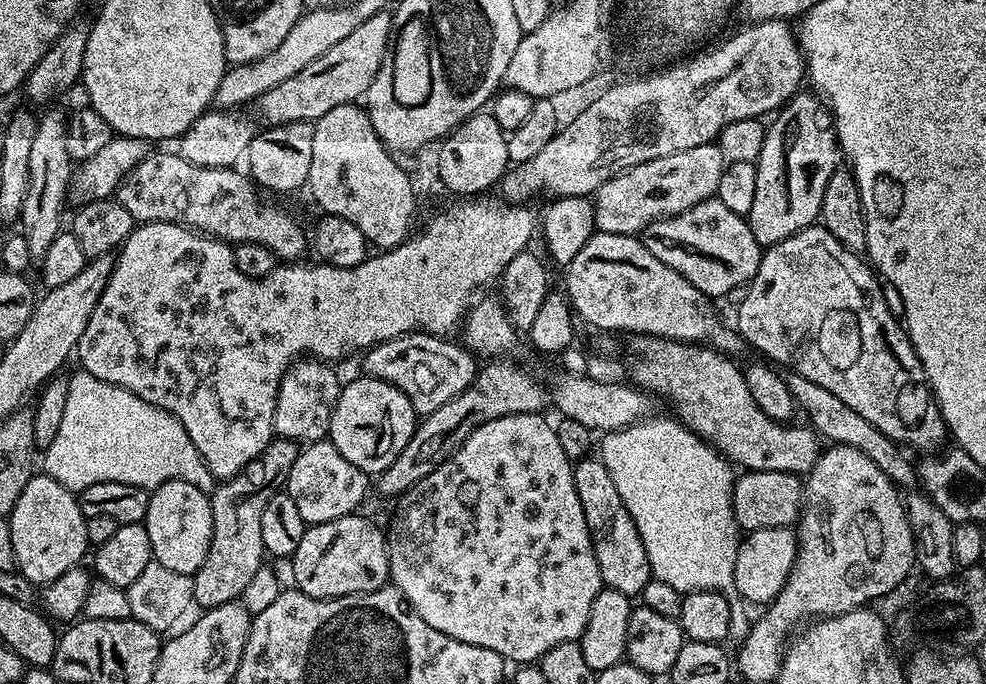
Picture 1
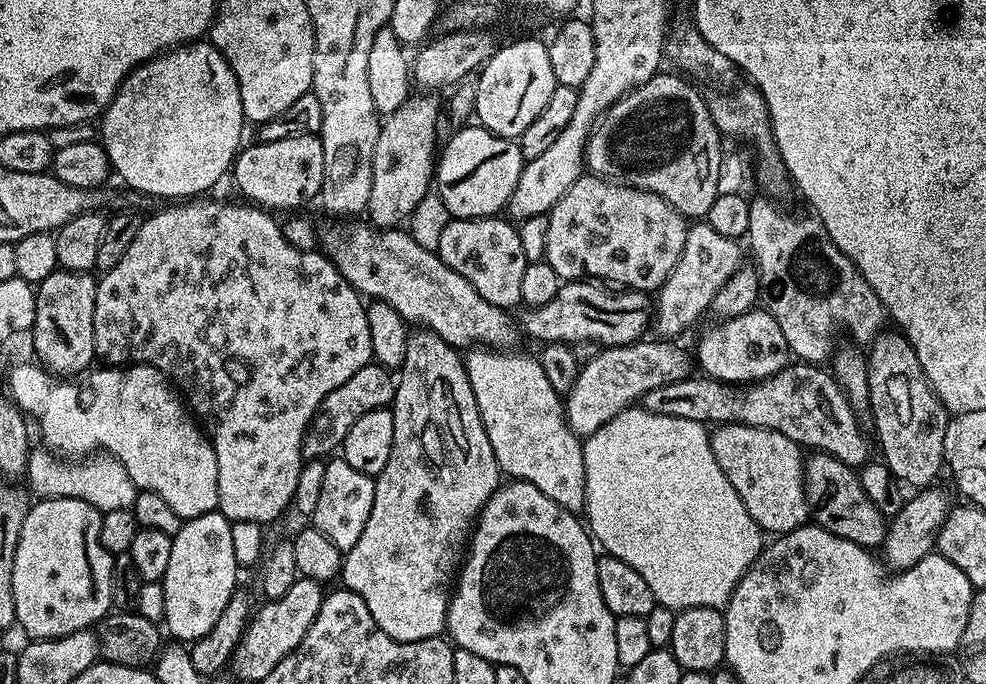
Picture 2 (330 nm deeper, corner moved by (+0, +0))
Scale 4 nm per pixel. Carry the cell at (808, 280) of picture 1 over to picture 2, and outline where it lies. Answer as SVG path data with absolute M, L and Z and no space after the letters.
M641 338L634 344L601 347L596 358L583 364L564 400L564 414L577 436L592 436L618 413L643 401L650 390L658 390L658 386L666 386L670 382L687 380L693 375L693 357L686 349L676 345L679 343L668 338L648 339Z

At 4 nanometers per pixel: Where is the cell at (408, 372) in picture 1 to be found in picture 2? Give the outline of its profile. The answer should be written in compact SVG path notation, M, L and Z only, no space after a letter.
M375 362L362 366L354 378L346 378L338 390L330 390L326 398L318 406L314 418L309 422L307 430L302 438L300 447L301 457L305 461L328 458L333 455L332 452L343 445L346 434L350 434L350 426L362 418L362 414L370 414L370 410L387 408L396 397L396 386L398 380L389 369L384 368Z

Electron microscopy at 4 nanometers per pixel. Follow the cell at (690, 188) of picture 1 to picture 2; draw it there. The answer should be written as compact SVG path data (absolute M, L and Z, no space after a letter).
M591 174L579 176L574 186L562 194L559 202L546 215L550 227L546 230L544 259L554 266L554 274L558 274L561 281L585 278L595 278L600 282L613 280L616 283L613 285L645 294L655 293L666 282L682 254L690 227L685 216L658 194L644 192L641 188L629 188L626 184L613 184Z

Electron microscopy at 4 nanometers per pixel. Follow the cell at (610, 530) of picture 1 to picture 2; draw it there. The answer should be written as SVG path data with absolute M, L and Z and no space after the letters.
M476 346L464 356L470 390L474 390L474 402L478 402L478 414L482 418L482 426L486 426L490 450L494 450L494 458L505 477L530 482L538 486L546 498L558 502L558 506L577 514L583 513L586 502L586 462L581 437L568 425L561 393L550 386L546 370L542 370L539 359L520 351Z

